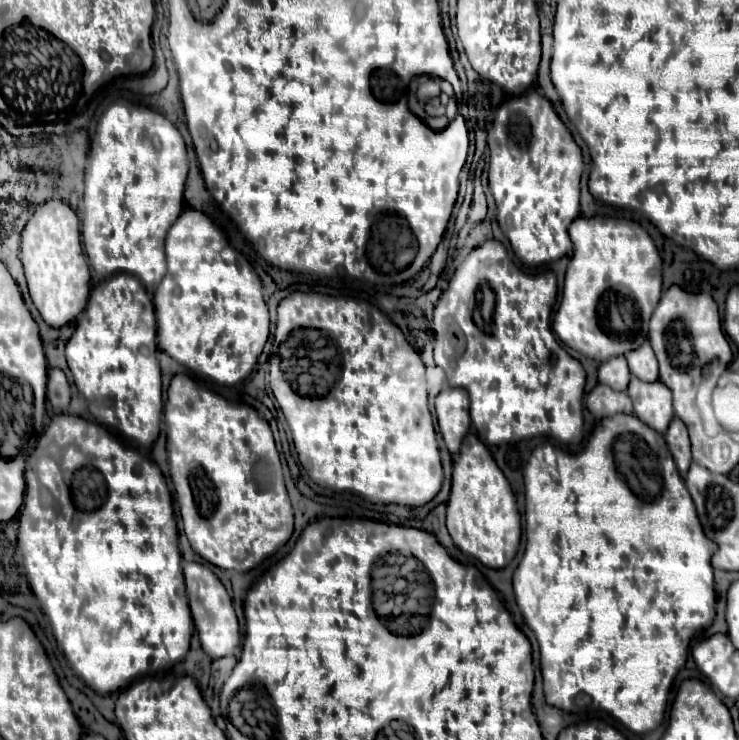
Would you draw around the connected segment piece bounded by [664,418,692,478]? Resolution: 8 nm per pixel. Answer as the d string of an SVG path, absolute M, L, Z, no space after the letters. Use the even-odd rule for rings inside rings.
M674 418L664 438L666 438L666 444L668 444L672 456L674 456L674 462L678 466L678 472L684 478L686 472L688 472L688 466L692 462L692 456L690 456L690 440L688 440L688 430L686 430L684 422L680 418Z

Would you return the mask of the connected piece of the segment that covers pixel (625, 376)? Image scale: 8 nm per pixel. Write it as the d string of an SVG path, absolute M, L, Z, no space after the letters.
M616 356L598 368L598 380L600 384L610 386L612 390L626 390L630 382L630 370L624 360L624 356Z

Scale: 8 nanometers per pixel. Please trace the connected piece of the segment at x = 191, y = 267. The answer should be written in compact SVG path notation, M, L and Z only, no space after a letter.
M186 208L170 228L166 236L166 258L168 272L154 292L160 350L194 374L208 376L220 384L232 386L244 380L252 372L270 334L270 318L262 296L262 282L252 270L250 262L228 244L222 230L208 216L194 208Z

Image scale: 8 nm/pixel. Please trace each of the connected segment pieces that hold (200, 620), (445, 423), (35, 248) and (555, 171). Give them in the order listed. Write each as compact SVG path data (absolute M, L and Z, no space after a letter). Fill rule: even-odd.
M196 562L184 564L184 580L186 580L186 592L190 600L192 618L194 618L200 642L202 642L202 650L212 660L236 654L240 646L240 628L238 628L238 620L232 608L232 600L226 588L222 586L222 582L212 574L210 568L206 568L204 564L196 564Z
M444 388L436 396L438 426L450 454L456 454L460 450L462 438L470 430L468 404L468 392L462 388Z
M60 200L40 204L22 232L20 258L32 302L46 324L62 328L76 320L76 316L86 308L90 294L88 260L80 244L80 220L76 212Z
M536 90L506 100L496 110L496 120L488 132L488 148L488 186L496 202L498 224L510 240L514 254L526 264L542 264L568 256L572 252L568 224L580 216L580 176L584 162L578 144L554 112L550 100L540 96Z

